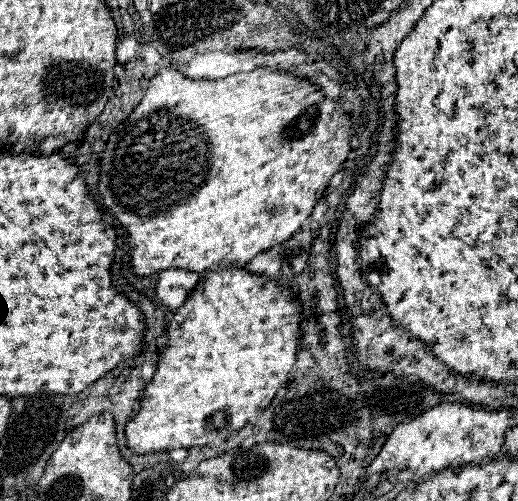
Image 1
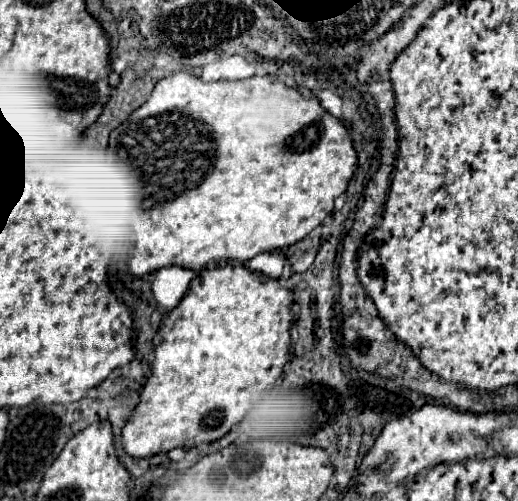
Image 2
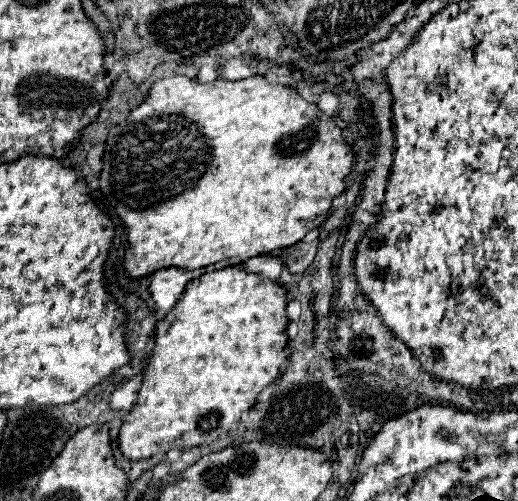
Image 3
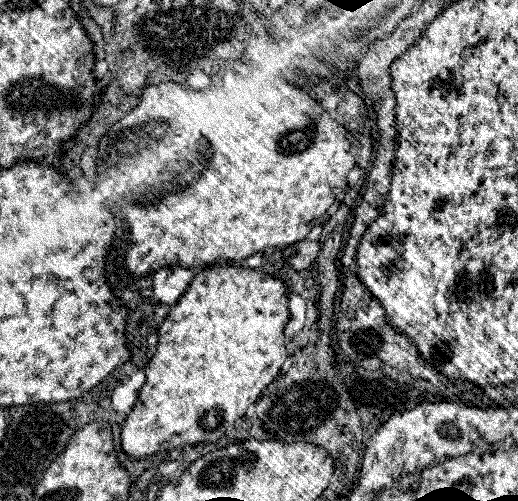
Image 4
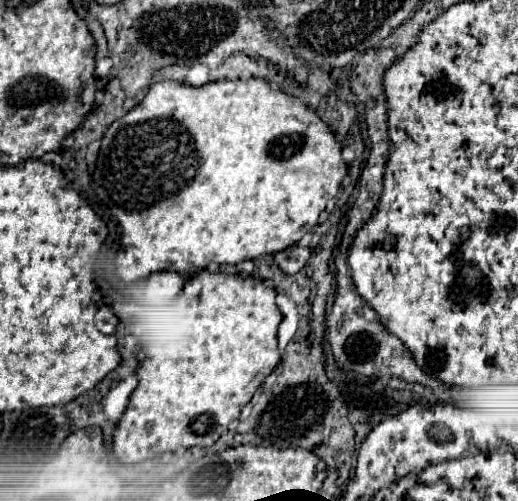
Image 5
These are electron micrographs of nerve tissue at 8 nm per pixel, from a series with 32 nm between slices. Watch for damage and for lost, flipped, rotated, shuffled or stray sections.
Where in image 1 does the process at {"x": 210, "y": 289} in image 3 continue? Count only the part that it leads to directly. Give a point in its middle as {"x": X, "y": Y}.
{"x": 229, "y": 350}

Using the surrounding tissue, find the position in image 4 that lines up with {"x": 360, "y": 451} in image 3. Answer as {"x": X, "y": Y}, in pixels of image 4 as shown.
{"x": 366, "y": 447}

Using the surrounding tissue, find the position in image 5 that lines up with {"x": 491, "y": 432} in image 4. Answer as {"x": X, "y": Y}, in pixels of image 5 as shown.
{"x": 485, "y": 436}

